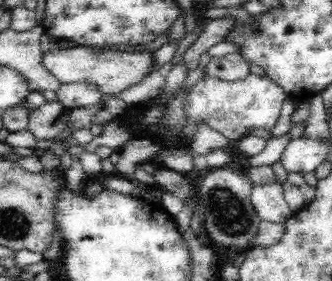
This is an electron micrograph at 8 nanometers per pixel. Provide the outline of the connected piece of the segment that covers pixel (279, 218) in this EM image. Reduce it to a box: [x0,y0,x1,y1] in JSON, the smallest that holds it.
[249,183,293,225]

